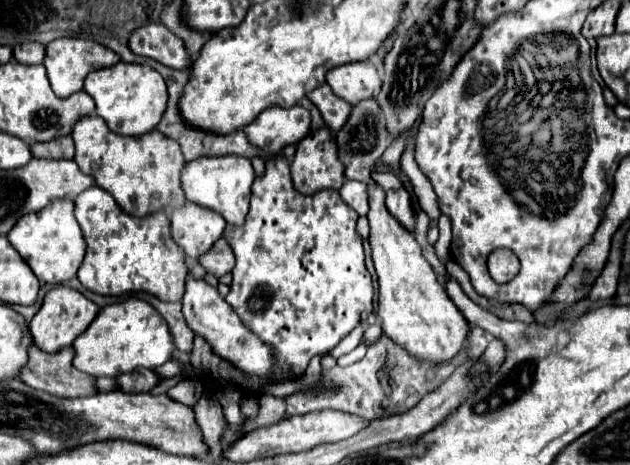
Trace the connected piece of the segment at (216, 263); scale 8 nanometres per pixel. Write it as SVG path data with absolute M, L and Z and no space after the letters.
M219 238L207 254L197 258L197 262L205 268L207 274L213 274L213 276L221 278L223 274L229 274L233 270L235 256L233 256L231 248L227 246L227 242L223 238Z

